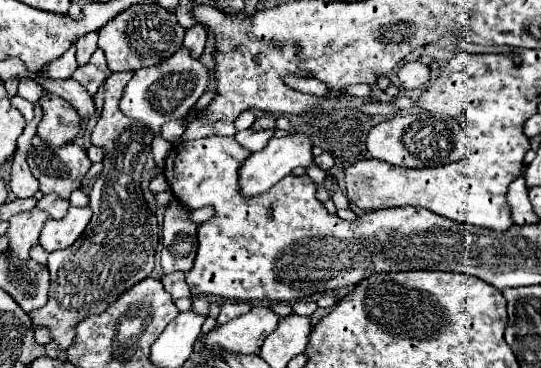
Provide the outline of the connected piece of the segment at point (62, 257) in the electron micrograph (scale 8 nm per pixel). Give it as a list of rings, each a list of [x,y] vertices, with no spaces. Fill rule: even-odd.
[[[133,72],[111,74],[105,88],[105,102],[101,118],[91,132],[91,144],[103,150],[103,172],[95,180],[89,206],[93,208],[93,218],[85,232],[71,244],[71,248],[55,250],[49,254],[51,288],[47,306],[31,312],[35,326],[47,326],[51,330],[51,344],[55,348],[69,350],[75,342],[75,324],[83,316],[93,316],[105,312],[123,292],[127,292],[137,282],[151,276],[155,268],[155,250],[159,244],[159,226],[155,214],[147,208],[141,192],[141,170],[145,166],[147,154],[151,152],[153,132],[149,132],[137,120],[129,120],[119,110],[119,100]]]

